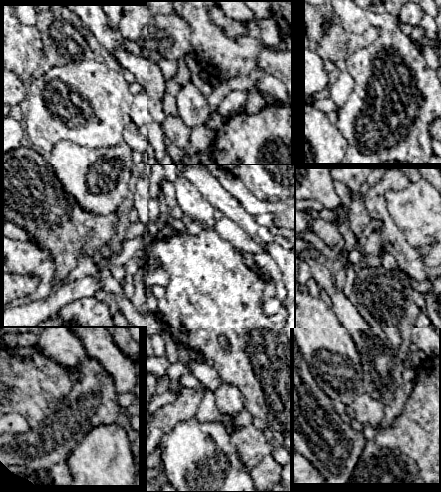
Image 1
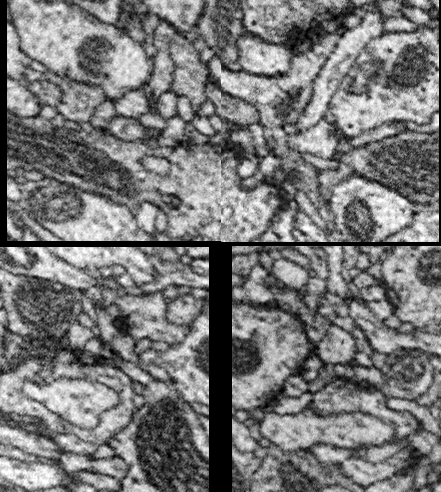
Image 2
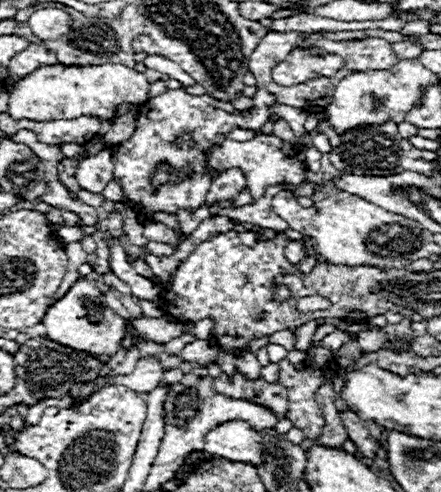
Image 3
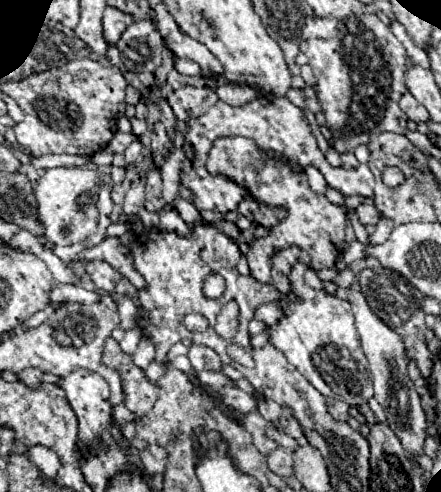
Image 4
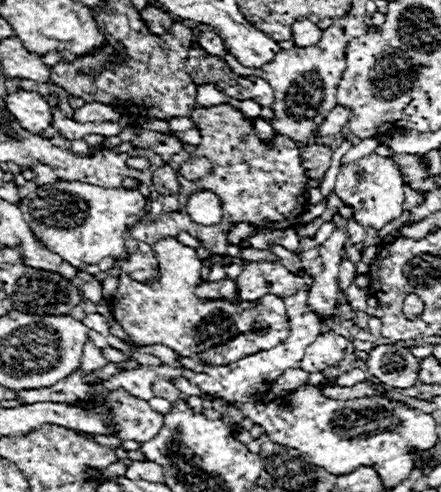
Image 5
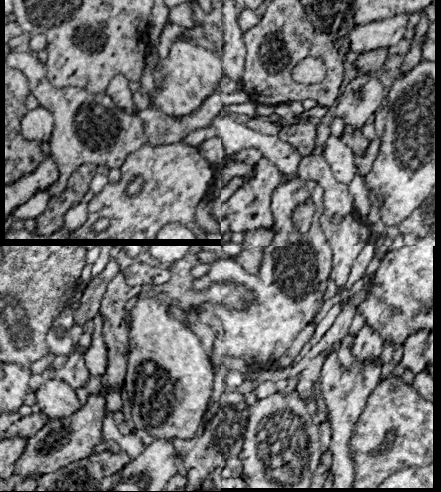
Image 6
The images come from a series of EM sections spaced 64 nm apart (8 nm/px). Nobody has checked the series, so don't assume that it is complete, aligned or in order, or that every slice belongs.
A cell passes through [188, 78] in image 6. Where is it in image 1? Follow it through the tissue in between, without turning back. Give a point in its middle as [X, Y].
[95, 172]

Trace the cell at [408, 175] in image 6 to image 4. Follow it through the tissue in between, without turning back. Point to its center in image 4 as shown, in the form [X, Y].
[223, 18]

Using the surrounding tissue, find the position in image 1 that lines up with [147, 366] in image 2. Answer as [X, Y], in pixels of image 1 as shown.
[342, 196]

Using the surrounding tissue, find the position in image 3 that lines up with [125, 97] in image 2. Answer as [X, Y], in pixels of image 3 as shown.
[354, 359]

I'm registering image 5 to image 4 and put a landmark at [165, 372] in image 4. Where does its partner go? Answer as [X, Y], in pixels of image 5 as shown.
[193, 107]

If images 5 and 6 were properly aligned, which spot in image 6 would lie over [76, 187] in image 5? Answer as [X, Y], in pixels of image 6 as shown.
[130, 372]

